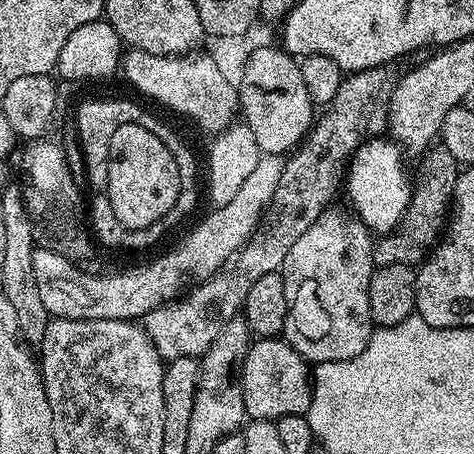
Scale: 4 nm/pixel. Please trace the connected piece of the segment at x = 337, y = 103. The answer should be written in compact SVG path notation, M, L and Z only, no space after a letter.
M371 67L365 71L353 71L344 78L334 101L327 104L325 111L328 112L315 120L314 129L304 136L303 142L285 160L274 200L276 220L260 240L257 238L241 247L227 266L208 279L197 282L186 299L181 298L175 305L155 307L144 316L142 328L164 361L204 355L214 337L226 329L226 323L243 312L246 293L250 293L254 281L283 268L290 245L294 245L294 241L298 241L298 237L302 237L302 233L306 233L306 229L310 229L310 225L314 225L316 218L324 214L331 204L328 202L339 181L341 184L356 150L365 146L369 139L385 134L394 86L394 79L388 73L388 67Z

